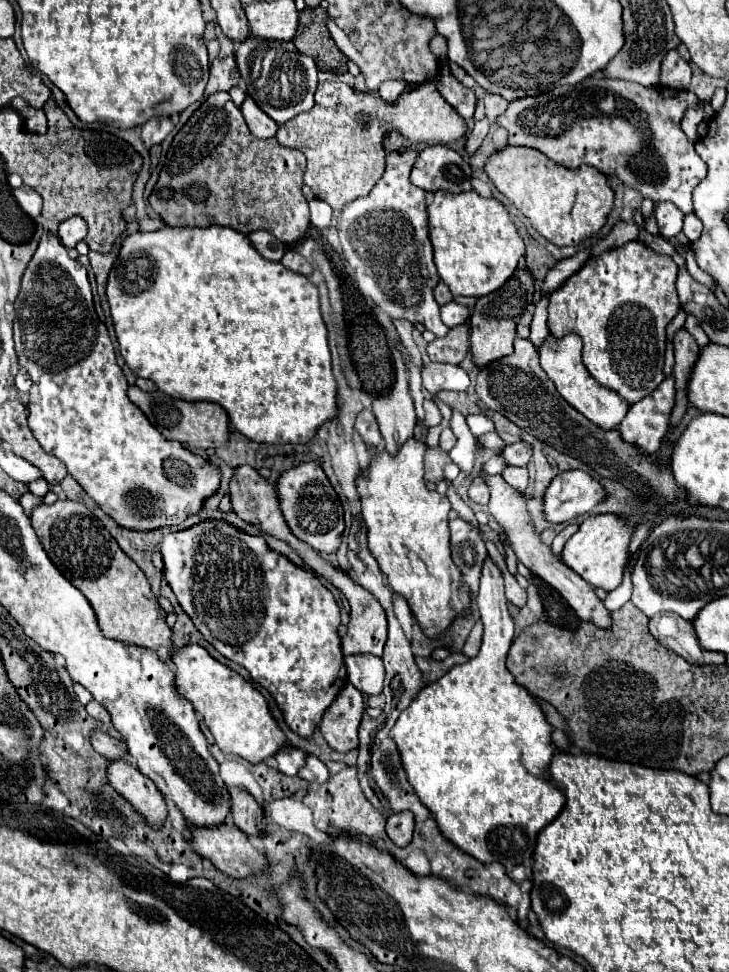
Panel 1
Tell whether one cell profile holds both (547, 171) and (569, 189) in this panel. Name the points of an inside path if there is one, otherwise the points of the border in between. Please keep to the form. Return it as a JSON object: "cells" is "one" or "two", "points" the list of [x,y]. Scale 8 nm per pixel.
{"cells":"one","points":[[557,179]]}

